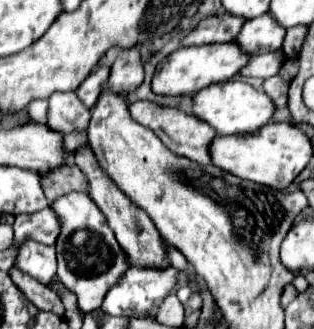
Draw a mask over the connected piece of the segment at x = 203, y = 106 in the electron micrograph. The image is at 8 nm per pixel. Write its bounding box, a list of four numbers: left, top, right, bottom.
[193,80,275,134]

